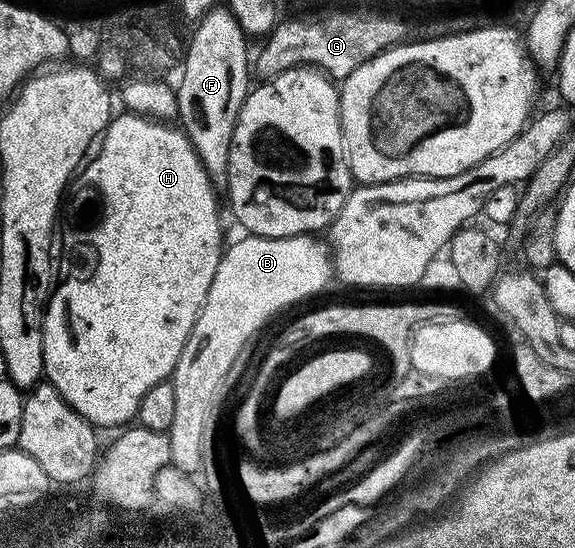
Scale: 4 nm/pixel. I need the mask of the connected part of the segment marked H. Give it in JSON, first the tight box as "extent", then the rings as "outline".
{"extent":[43,113,223,428],"outline":[[[121,113],[121,116],[110,118],[109,126],[105,128],[100,138],[105,143],[105,151],[101,151],[101,159],[93,163],[93,179],[101,183],[101,191],[105,191],[105,223],[100,223],[97,231],[83,233],[73,238],[73,317],[61,321],[61,325],[43,325],[49,330],[49,359],[45,363],[45,373],[71,373],[71,375],[53,375],[47,380],[94,428],[117,427],[128,424],[139,409],[139,401],[151,385],[166,382],[172,376],[175,365],[179,361],[177,343],[185,343],[205,304],[207,293],[211,289],[211,281],[215,277],[215,269],[221,260],[223,242],[221,243],[221,211],[217,208],[218,192],[213,182],[207,177],[195,149],[185,132],[165,121],[146,119],[144,115]]]}

